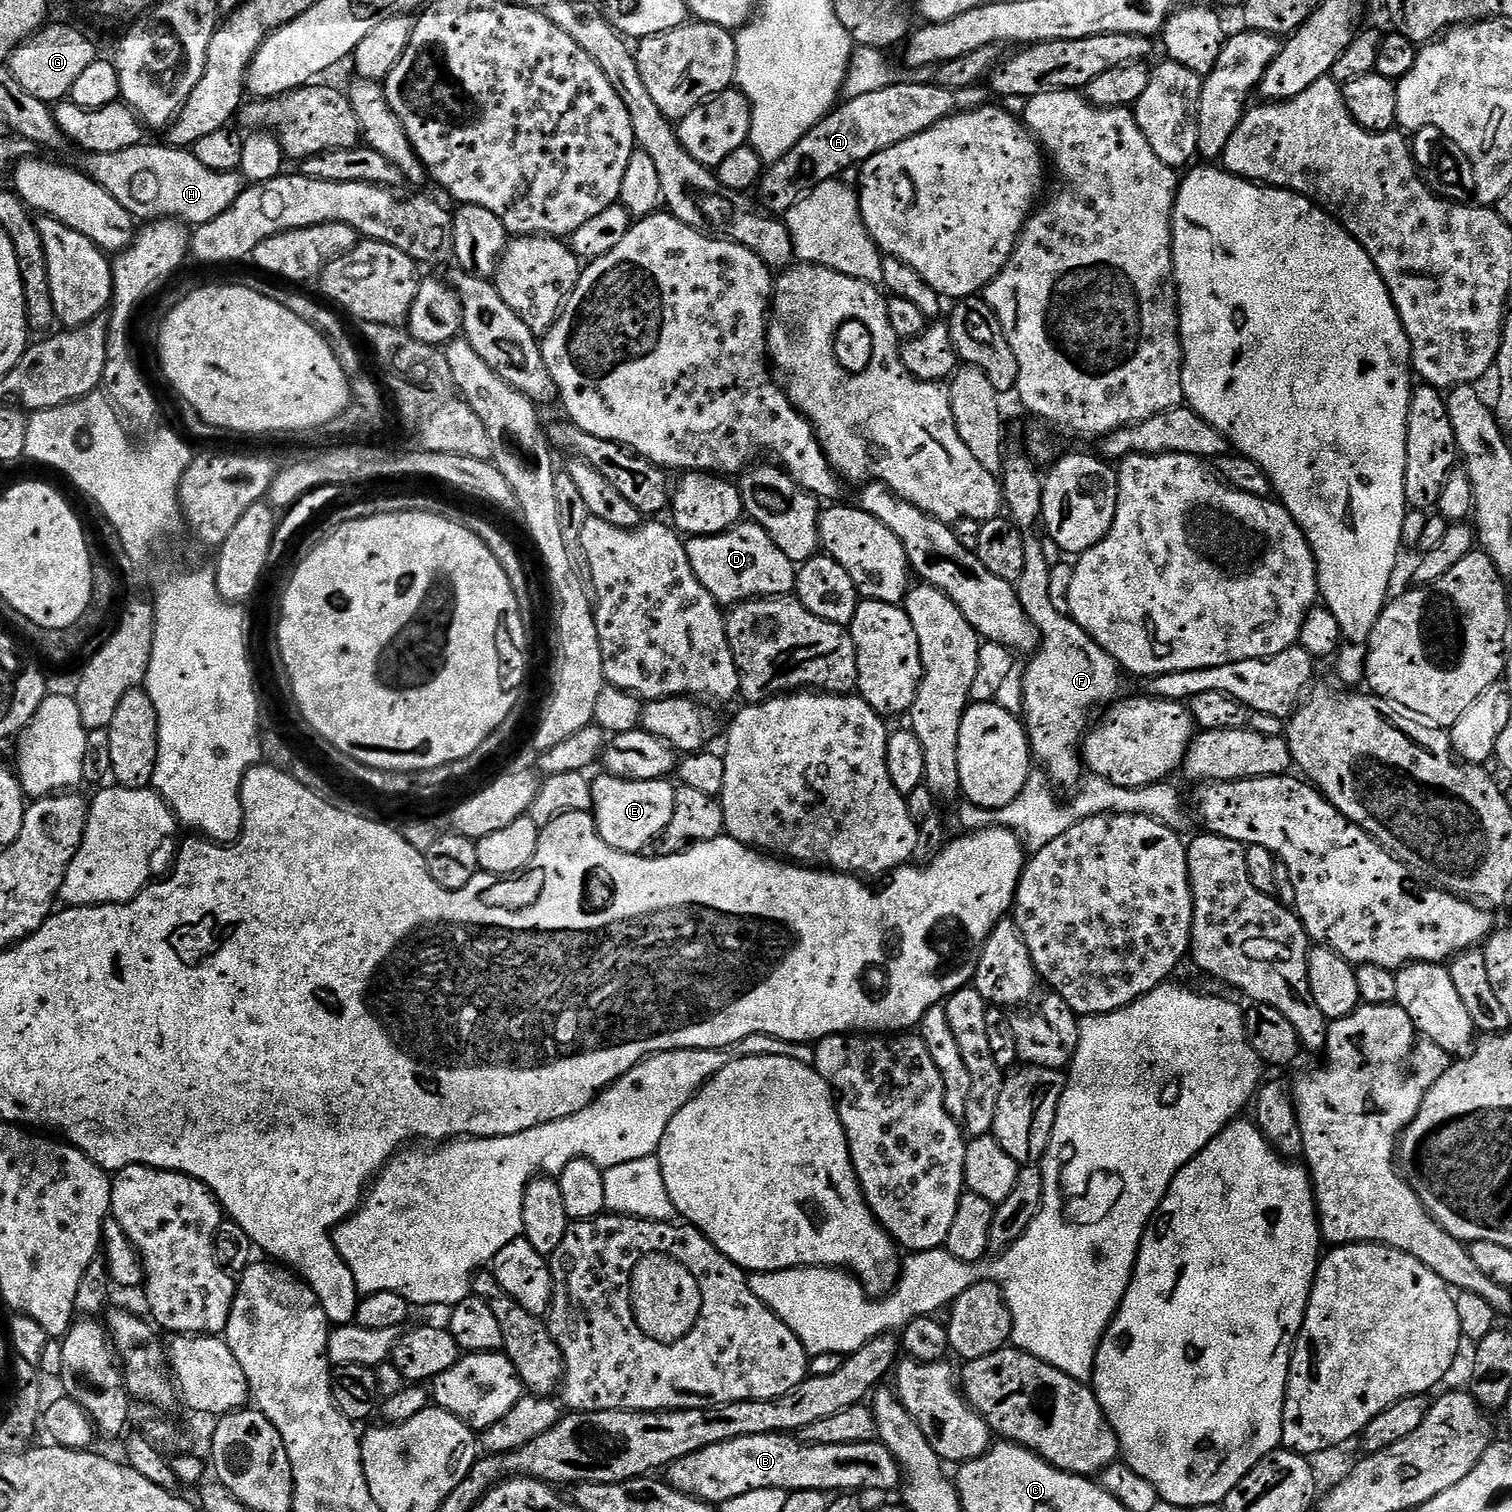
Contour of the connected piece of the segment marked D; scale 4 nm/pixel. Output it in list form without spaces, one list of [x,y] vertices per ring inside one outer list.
[[[741,522],[735,524],[733,528],[727,528],[725,532],[719,532],[713,536],[688,536],[687,539],[684,540],[684,549],[686,550],[686,558],[690,558],[690,570],[694,570],[698,582],[702,582],[702,586],[706,586],[706,590],[710,590],[710,594],[716,599],[716,603],[721,606],[735,606],[744,603],[746,600],[788,598],[793,595],[796,586],[797,565],[792,564],[790,558],[786,558],[786,554],[782,554],[782,550],[778,550],[778,546],[774,546],[774,542],[770,542],[770,534],[766,534],[766,530],[762,530],[762,526],[751,522]]]

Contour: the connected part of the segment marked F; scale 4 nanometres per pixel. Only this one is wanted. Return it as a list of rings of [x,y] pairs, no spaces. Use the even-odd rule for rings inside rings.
[[[1031,534],[1025,535],[1026,563],[1022,566],[1022,578],[1016,580],[1016,593],[1018,602],[1022,602],[1022,610],[1026,612],[1026,618],[1036,629],[1038,647],[1031,653],[1028,665],[1024,668],[1024,681],[1020,684],[1020,692],[1024,695],[1024,712],[1022,711],[1022,723],[1028,734],[1028,746],[1032,749],[1032,759],[1038,765],[1039,771],[1048,777],[1053,789],[1069,788],[1075,790],[1080,787],[1082,777],[1086,772],[1086,765],[1082,759],[1082,737],[1089,731],[1088,719],[1095,708],[1103,709],[1113,702],[1121,699],[1120,676],[1122,669],[1116,660],[1102,650],[1074,622],[1067,612],[1059,612],[1054,607],[1054,601],[1050,599],[1050,574],[1053,561],[1048,560],[1040,540]]]

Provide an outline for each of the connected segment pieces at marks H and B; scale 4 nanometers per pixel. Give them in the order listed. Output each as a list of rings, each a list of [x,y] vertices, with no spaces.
[[[141,142],[114,154],[87,157],[86,171],[101,184],[137,221],[171,218],[188,226],[199,226],[218,218],[237,200],[246,184],[239,171],[206,170],[192,151],[173,148],[167,143]]]
[[[771,1432],[770,1434],[754,1434],[750,1438],[730,1438],[730,1442],[718,1442],[714,1446],[706,1446],[702,1450],[698,1450],[694,1454],[690,1454],[686,1458],[676,1460],[669,1464],[666,1469],[667,1483],[671,1484],[682,1494],[692,1496],[695,1500],[701,1500],[704,1504],[719,1506],[730,1502],[730,1498],[739,1498],[741,1494],[750,1494],[754,1490],[774,1490],[780,1488],[786,1494],[793,1492],[805,1492],[806,1490],[814,1490],[825,1494],[863,1494],[866,1492],[883,1492],[891,1494],[892,1491],[899,1489],[902,1484],[902,1473],[900,1463],[897,1462],[890,1454],[890,1450],[886,1450],[886,1446],[876,1440],[867,1440],[866,1442],[858,1442],[857,1444],[847,1444],[846,1446],[826,1446],[825,1444],[805,1444],[803,1439],[797,1438],[792,1434],[782,1432]]]

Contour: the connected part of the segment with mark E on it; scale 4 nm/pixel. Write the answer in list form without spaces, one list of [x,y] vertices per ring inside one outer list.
[[[600,774],[600,777],[591,781],[592,785],[592,808],[591,813],[596,822],[596,835],[619,852],[640,854],[651,845],[652,839],[661,836],[670,826],[670,817],[674,814],[674,798],[676,797],[677,785],[671,784],[671,779],[663,780],[623,780],[617,776]]]

